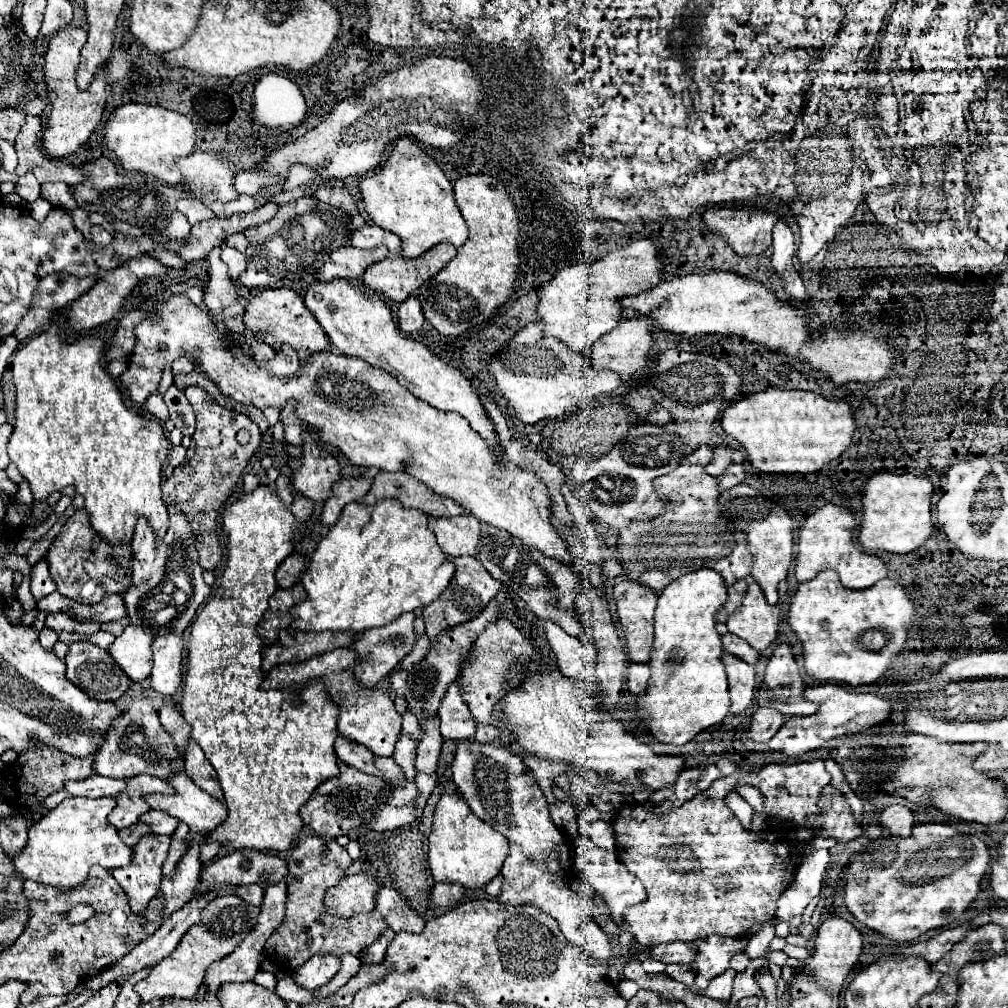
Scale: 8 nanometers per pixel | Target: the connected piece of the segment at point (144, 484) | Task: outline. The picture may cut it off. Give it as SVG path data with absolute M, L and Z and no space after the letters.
M57 322L45 334L27 340L13 354L11 368L17 388L17 408L15 430L7 446L9 458L29 482L35 500L45 500L51 492L73 484L85 498L85 510L89 512L93 530L107 542L131 540L139 516L147 518L153 530L163 534L169 526L169 516L161 498L161 470L171 442L165 438L157 418L143 416L125 404L119 386L101 366L101 358L103 340L99 336L77 336L73 342L63 342Z

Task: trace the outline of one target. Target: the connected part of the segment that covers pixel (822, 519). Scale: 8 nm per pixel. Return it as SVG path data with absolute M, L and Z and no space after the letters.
M827 504L821 510L813 512L799 530L799 546L797 546L797 562L795 562L795 578L799 582L811 580L821 570L835 570L845 588L863 590L879 580L887 578L887 566L881 558L863 552L853 542L853 530L857 526L857 514L849 508Z

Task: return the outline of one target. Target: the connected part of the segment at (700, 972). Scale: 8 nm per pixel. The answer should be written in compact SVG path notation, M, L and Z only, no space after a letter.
M709 936L709 938L699 938L693 944L697 946L697 950L701 952L701 956L697 956L697 986L701 990L707 988L709 980L721 972L725 972L729 968L729 960L741 952L747 946L749 938L725 938L725 936Z

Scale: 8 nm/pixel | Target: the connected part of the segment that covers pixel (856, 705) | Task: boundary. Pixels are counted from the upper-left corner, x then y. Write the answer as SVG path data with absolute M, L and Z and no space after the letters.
M839 684L811 686L805 690L803 696L807 700L819 702L821 708L811 716L791 716L785 722L785 726L781 726L781 730L767 742L767 750L779 750L779 752L785 752L789 756L799 756L799 754L809 752L809 750L825 748L829 738L843 736L843 734L859 734L859 732L863 732L875 724L889 720L891 706L893 706L893 702L881 694L851 692Z

